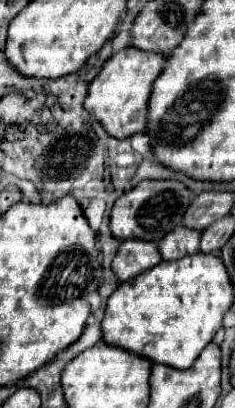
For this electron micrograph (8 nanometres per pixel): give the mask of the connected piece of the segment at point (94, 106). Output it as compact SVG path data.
M134 46L122 48L104 62L98 76L90 82L84 102L86 110L92 112L114 138L130 138L136 132L144 132L148 126L148 100L152 94L152 84L164 70L164 64L166 56L162 52L136 50Z

